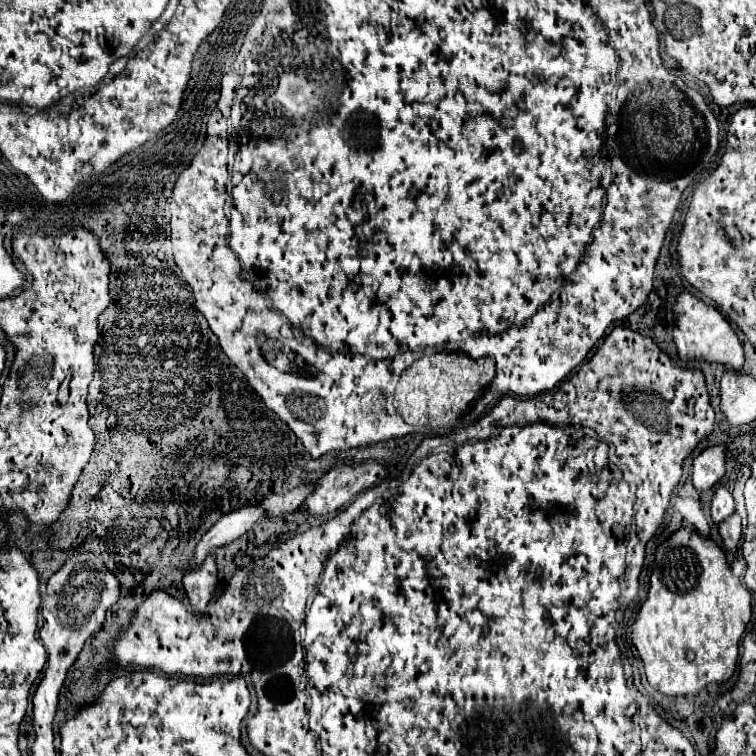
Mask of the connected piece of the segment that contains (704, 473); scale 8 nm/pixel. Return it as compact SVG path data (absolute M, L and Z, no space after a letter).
M722 444L702 450L694 458L694 466L692 466L694 488L698 492L708 492L708 490L716 488L718 482L722 482L722 478L726 474L724 464L726 464L726 460L724 460L724 446Z

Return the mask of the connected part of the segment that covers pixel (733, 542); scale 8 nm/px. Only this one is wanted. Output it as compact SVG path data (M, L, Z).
M734 514L732 518L724 520L720 526L720 538L722 538L722 548L726 548L726 552L730 552L732 556L736 556L740 540L742 540L742 524L740 524L740 516Z

